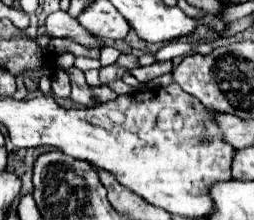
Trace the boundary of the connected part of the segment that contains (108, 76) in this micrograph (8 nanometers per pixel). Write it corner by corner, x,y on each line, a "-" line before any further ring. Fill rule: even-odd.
110,65
110,67
104,67
104,69
100,69
100,79
102,79
102,85
108,85
110,81
116,81
116,79
120,79
122,75
126,73
126,69
124,67
120,67
120,65

